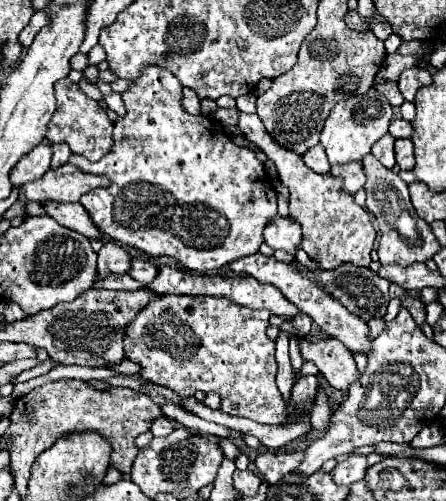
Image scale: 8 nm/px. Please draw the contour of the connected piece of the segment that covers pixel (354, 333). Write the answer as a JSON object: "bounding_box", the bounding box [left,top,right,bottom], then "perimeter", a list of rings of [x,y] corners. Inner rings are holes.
{"bounding_box":[229,252,373,356],"perimeter":[[[259,252],[255,256],[245,256],[243,260],[231,262],[229,268],[235,274],[247,274],[247,276],[253,276],[257,280],[263,280],[267,284],[275,284],[287,296],[287,300],[291,300],[295,306],[299,306],[299,310],[303,314],[311,316],[313,322],[319,328],[323,328],[331,338],[341,340],[353,354],[363,354],[363,356],[369,354],[369,348],[371,348],[371,342],[373,342],[371,332],[369,332],[369,326],[359,316],[347,312],[347,308],[343,308],[337,300],[333,300],[319,284],[315,284],[313,280],[309,280],[301,272],[297,272],[297,268],[293,268],[289,264],[283,264],[283,262],[275,260],[273,256],[263,256]]]}

